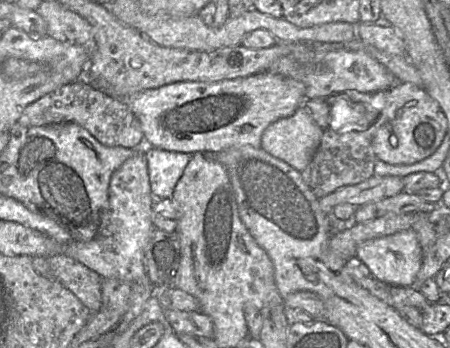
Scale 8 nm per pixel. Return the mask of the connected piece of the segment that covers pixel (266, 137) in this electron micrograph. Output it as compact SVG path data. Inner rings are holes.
M303 104L291 116L268 126L262 134L260 147L302 172L319 147L322 134L323 129Z

